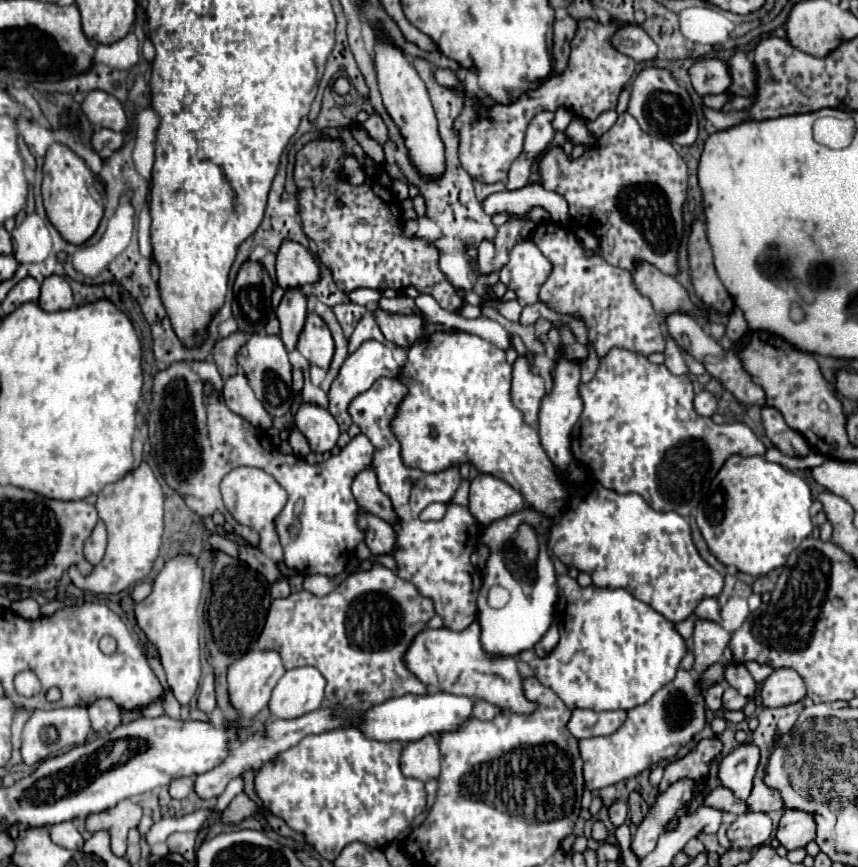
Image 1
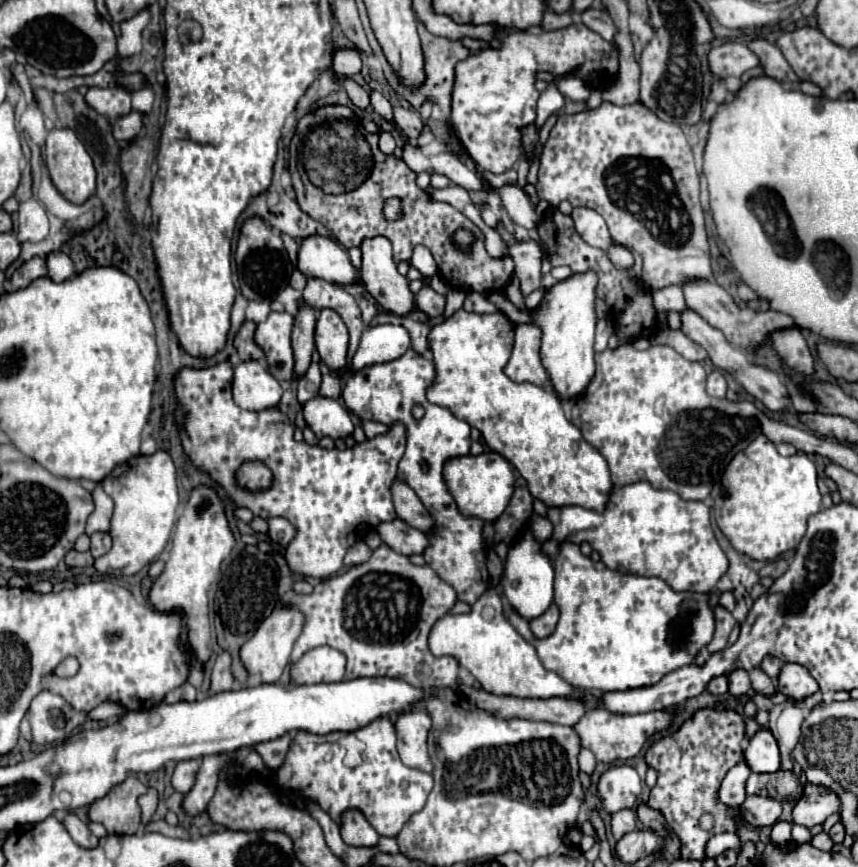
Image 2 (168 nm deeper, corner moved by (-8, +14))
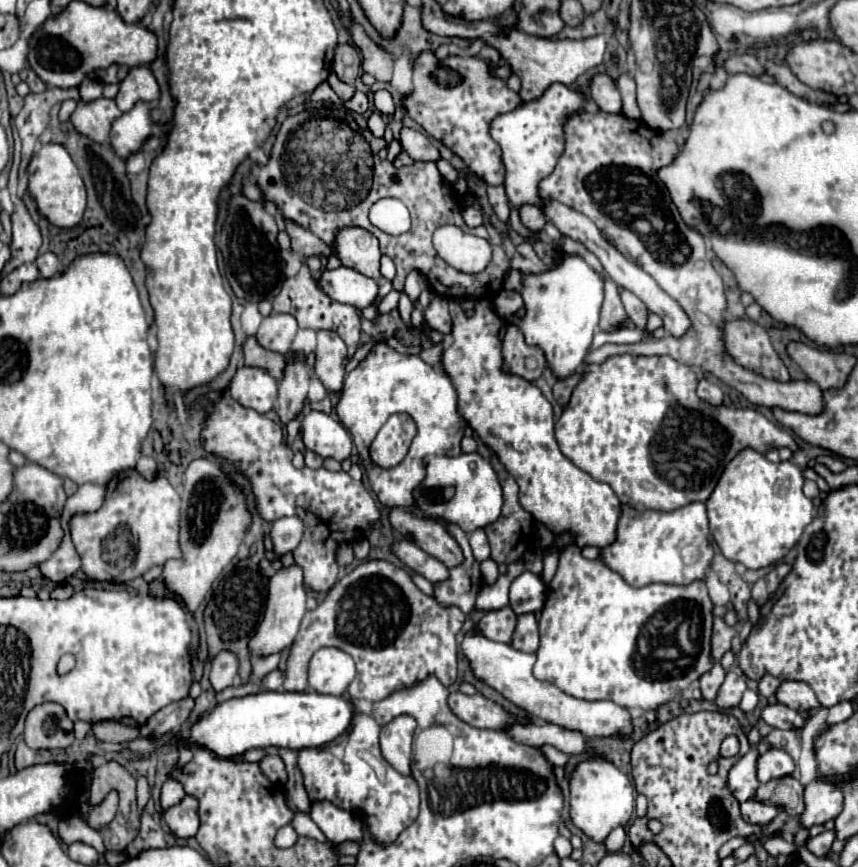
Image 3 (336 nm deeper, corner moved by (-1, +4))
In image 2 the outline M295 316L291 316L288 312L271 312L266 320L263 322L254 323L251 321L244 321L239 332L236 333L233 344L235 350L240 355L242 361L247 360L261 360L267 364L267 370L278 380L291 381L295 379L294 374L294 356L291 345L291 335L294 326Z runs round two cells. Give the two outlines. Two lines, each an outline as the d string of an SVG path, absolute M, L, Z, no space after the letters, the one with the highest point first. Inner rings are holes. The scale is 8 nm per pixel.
M271 312L266 320L257 323L254 339L265 355L267 370L278 380L295 379L291 335L295 316L288 312Z
M244 321L241 325L239 332L236 333L236 337L234 338L233 344L235 346L235 350L240 355L242 361L247 360L261 360L265 361L265 355L256 344L254 339L255 330L257 327L257 323L251 321Z

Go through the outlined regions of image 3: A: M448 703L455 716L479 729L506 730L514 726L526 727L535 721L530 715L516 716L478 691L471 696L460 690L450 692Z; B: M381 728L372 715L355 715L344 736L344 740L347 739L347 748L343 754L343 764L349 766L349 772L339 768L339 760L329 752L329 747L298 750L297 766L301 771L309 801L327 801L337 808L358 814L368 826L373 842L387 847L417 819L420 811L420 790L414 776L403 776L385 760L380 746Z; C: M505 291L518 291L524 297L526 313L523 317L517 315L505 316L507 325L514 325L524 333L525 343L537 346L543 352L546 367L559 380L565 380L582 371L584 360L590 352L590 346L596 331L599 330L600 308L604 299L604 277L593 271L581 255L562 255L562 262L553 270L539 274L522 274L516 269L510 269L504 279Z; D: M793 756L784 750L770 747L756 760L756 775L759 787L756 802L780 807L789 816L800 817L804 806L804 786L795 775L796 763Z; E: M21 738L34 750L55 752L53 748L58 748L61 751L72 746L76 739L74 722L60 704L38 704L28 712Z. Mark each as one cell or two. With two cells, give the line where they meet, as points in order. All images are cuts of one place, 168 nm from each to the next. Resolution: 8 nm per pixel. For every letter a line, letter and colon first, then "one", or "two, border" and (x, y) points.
A: one
B: one
C: one
D: two, border (794, 774), (768, 779), (760, 783)
E: one

